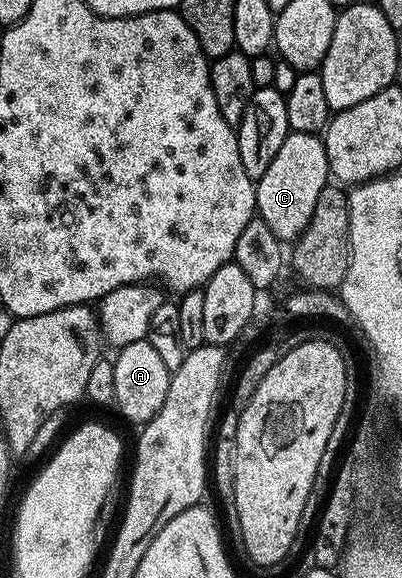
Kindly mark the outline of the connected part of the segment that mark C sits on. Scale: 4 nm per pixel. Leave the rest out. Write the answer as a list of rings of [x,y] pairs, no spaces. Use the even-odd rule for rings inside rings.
[[[290,131],[283,145],[279,145],[279,153],[275,153],[271,165],[267,165],[267,173],[256,180],[256,214],[277,239],[296,241],[307,229],[311,213],[315,213],[315,201],[319,201],[319,193],[323,193],[330,179],[324,138],[321,135]]]

